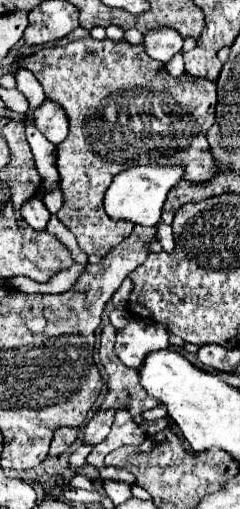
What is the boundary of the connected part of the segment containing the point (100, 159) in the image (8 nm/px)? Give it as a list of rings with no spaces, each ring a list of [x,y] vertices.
[[[92,37],[72,41],[66,47],[40,49],[26,57],[20,67],[34,73],[34,77],[44,87],[46,97],[58,101],[70,119],[70,133],[56,147],[56,167],[64,195],[64,205],[56,217],[76,235],[78,245],[86,255],[96,253],[104,257],[112,247],[116,247],[132,233],[134,223],[106,219],[102,211],[104,193],[110,187],[114,175],[120,171],[132,165],[182,165],[184,179],[192,183],[208,181],[214,175],[216,163],[212,163],[206,133],[214,125],[216,83],[208,79],[196,79],[186,73],[182,77],[172,77],[162,63],[156,63],[146,55],[144,45],[132,47],[126,41],[96,41]]]

